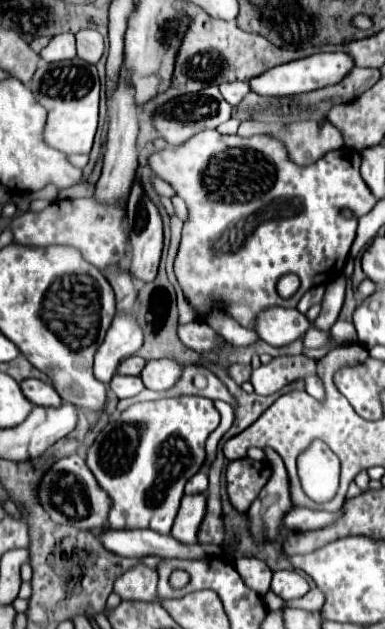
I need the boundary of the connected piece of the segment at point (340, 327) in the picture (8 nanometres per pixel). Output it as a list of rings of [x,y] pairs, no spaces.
[[[337,320],[335,326],[333,326],[333,338],[337,342],[343,342],[343,344],[355,344],[357,342],[357,332],[353,328],[351,322],[345,322],[345,320]]]

